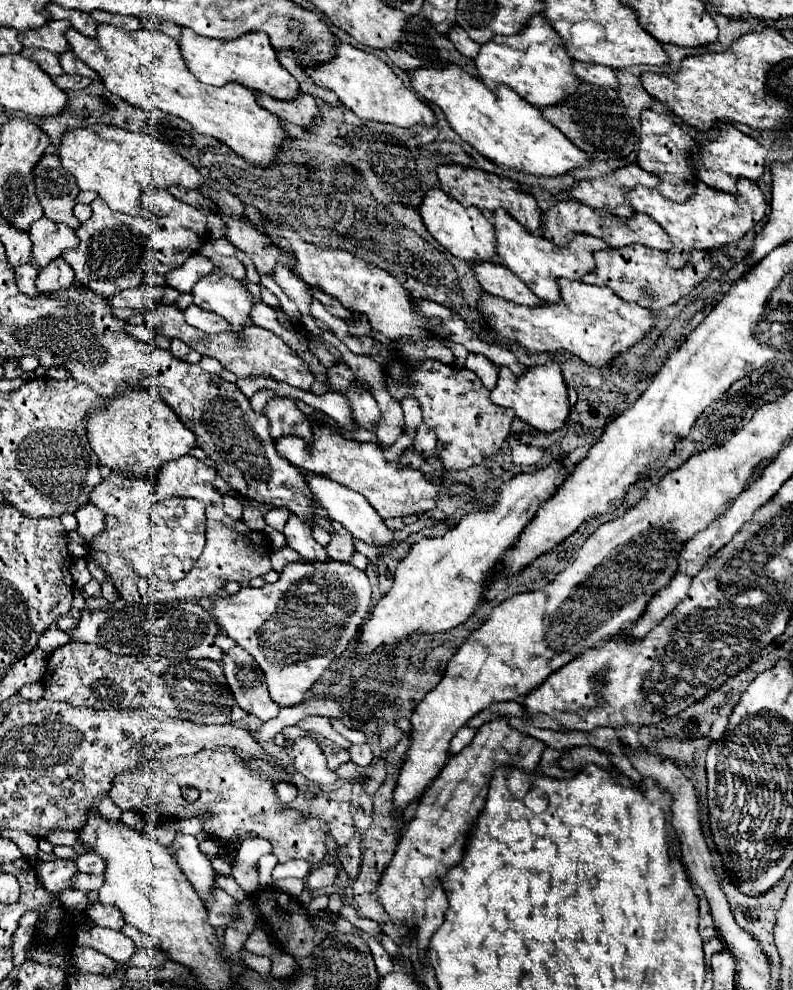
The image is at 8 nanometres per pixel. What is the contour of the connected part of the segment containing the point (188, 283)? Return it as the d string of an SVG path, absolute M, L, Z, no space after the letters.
M195 254L195 256L189 256L185 260L183 266L171 270L165 274L165 286L177 290L177 292L191 292L191 288L195 286L195 282L205 276L207 272L211 272L213 268L213 262L207 260L205 256L201 254Z

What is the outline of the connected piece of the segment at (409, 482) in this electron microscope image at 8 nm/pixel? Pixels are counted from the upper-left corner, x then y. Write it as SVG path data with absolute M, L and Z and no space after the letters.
M313 424L313 442L307 444L299 436L281 436L275 440L275 448L281 458L289 460L299 470L325 476L333 482L339 482L361 496L379 512L379 516L411 516L417 512L431 510L439 498L439 484L433 484L423 472L413 468L401 468L397 462L383 462L383 450L377 444L359 444L343 438L327 424Z

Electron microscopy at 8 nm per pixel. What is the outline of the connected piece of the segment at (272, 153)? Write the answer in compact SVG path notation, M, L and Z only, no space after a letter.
M99 24L95 40L75 32L75 28L67 30L67 40L73 52L99 72L101 82L111 94L117 94L135 108L161 110L187 120L195 132L219 140L253 166L269 168L281 146L291 140L281 120L259 106L251 90L241 84L211 88L195 80L185 66L179 44L159 30L141 28L137 32L127 32L111 24Z

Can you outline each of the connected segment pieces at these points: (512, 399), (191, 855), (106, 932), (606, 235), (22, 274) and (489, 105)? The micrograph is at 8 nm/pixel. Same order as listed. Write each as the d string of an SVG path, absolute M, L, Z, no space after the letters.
M549 362L545 366L535 366L527 370L527 376L517 378L507 372L507 368L499 370L499 382L495 390L491 392L491 400L503 408L515 410L517 418L527 422L539 432L555 432L565 426L569 418L569 398L567 398L567 386L563 382L561 370L557 362Z
M179 834L175 842L171 844L177 852L177 864L193 884L195 892L203 900L205 906L211 904L211 892L215 890L215 872L211 868L211 862L205 854L199 850L199 842L195 836Z
M95 926L91 932L83 932L79 930L79 938L75 940L75 944L85 944L91 946L99 952L103 952L105 956L111 956L111 960L115 960L117 970L125 970L131 956L135 954L135 944L131 938L127 938L125 934L117 932L117 930L109 930L109 928L101 928Z
M577 200L557 202L555 206L551 206L551 210L543 214L541 230L547 240L553 240L559 246L567 244L571 240L571 236L575 236L575 234L589 234L589 236L603 238L611 248L623 248L629 244L643 244L647 248L655 248L655 250L663 250L663 252L673 248L669 234L663 232L663 228L655 220L651 220L647 214L635 214L635 220L619 220L617 216L611 216L609 212L599 212Z
M25 264L23 268L15 268L15 282L21 294L33 298L37 296L37 286L35 286L35 278L37 278L39 270L33 264Z
M417 68L409 72L411 84L417 94L437 104L451 128L471 144L483 158L491 160L499 168L517 170L533 176L565 176L575 168L585 166L591 158L579 150L565 134L541 116L527 100L515 96L511 88L489 90L481 80L475 80L461 68Z

